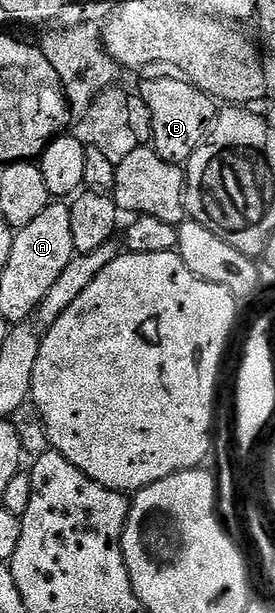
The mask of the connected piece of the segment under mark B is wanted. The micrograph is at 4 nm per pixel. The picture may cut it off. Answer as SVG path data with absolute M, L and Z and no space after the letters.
M175 78L152 79L149 83L141 85L138 95L146 101L152 114L151 146L158 153L158 157L162 157L162 161L186 165L191 161L192 154L203 145L212 126L216 124L218 103L187 79Z

